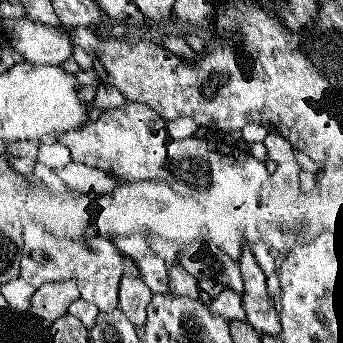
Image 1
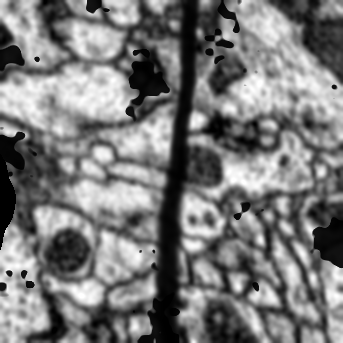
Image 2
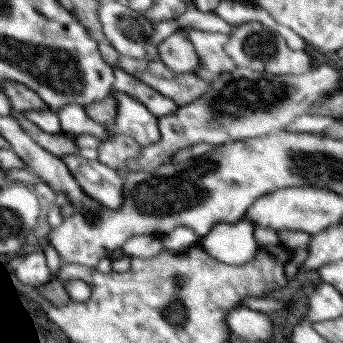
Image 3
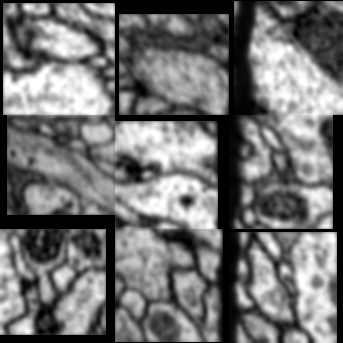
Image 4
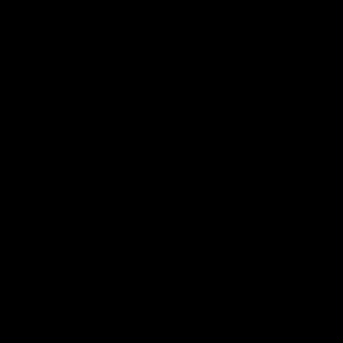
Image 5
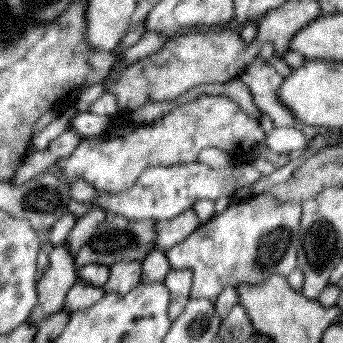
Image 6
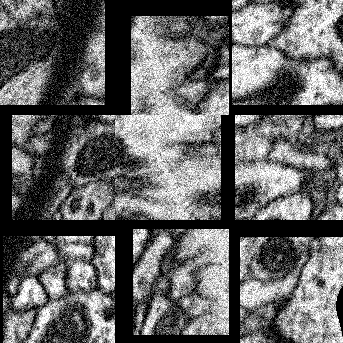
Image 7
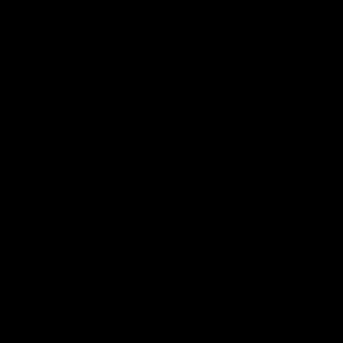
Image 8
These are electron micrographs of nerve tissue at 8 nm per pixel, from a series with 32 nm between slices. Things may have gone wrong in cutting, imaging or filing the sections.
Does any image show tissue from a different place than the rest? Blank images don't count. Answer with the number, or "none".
none

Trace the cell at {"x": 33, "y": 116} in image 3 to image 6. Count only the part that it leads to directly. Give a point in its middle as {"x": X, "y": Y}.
{"x": 83, "y": 296}

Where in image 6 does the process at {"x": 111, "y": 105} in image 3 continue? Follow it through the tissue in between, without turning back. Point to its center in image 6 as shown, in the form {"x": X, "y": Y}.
{"x": 124, "y": 277}

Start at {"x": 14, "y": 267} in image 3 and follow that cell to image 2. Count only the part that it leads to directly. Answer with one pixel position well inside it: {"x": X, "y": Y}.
{"x": 335, "y": 161}

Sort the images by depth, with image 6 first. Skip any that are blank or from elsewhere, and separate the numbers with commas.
6, 4, 1, 2, 7, 3

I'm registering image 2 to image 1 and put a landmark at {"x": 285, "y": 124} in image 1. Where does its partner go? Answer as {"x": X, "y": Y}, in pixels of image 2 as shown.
{"x": 297, "y": 115}

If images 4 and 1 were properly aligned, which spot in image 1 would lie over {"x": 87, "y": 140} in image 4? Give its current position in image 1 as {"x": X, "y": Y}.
{"x": 43, "y": 160}

